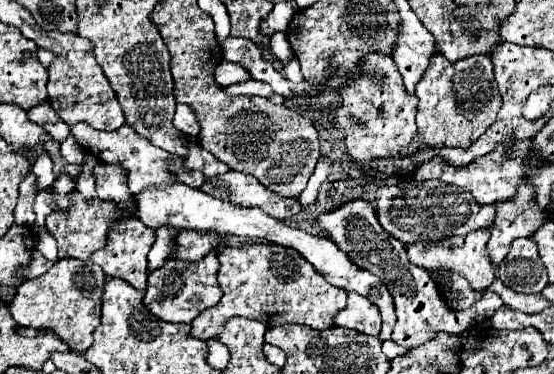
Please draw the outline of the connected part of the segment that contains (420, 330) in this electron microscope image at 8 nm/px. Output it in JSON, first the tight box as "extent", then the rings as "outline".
{"extent":[317,200,503,348],"outline":[[[353,200],[333,212],[321,214],[317,218],[317,224],[327,234],[327,238],[331,238],[343,252],[347,252],[351,256],[351,260],[357,266],[361,266],[363,270],[371,270],[371,274],[381,278],[383,284],[389,288],[389,292],[395,300],[395,306],[397,306],[397,324],[395,324],[393,336],[391,336],[391,340],[395,344],[401,344],[405,348],[415,348],[415,346],[429,342],[439,332],[463,334],[469,328],[473,328],[477,322],[491,318],[495,314],[495,310],[503,306],[503,300],[499,298],[499,294],[485,292],[483,298],[479,302],[475,302],[469,310],[451,312],[447,308],[447,304],[439,298],[437,288],[435,288],[431,276],[427,274],[427,270],[423,270],[407,260],[405,244],[391,238],[381,228],[375,212],[367,200]]]}

